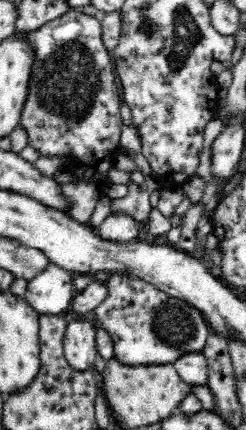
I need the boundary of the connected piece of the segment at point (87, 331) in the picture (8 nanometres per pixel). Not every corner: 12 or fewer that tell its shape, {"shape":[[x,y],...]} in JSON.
{"shape":[[83,316],[70,321],[66,360],[92,370],[98,327]]}

